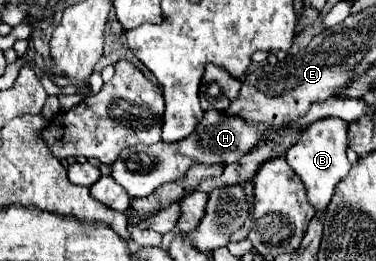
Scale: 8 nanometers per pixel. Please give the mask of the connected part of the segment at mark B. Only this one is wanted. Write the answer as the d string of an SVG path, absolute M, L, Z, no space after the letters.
M334 117L320 119L306 129L306 133L302 135L302 139L296 145L292 145L284 151L288 165L294 169L294 173L304 183L308 203L314 207L316 215L322 215L326 211L326 205L332 199L334 187L350 171L350 163L348 163L346 151L344 151L346 131L348 131L348 123L342 119L334 119Z

